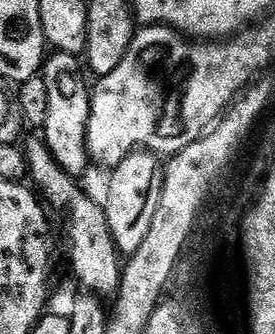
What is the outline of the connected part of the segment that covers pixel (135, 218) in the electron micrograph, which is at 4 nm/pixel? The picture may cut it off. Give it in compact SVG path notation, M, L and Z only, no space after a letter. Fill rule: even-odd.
M136 149L115 166L109 175L110 181L106 183L107 201L104 204L108 217L109 231L113 241L118 247L119 254L131 257L137 253L144 243L152 220L160 203L163 191L164 175L160 172L159 160L153 152L145 149Z

